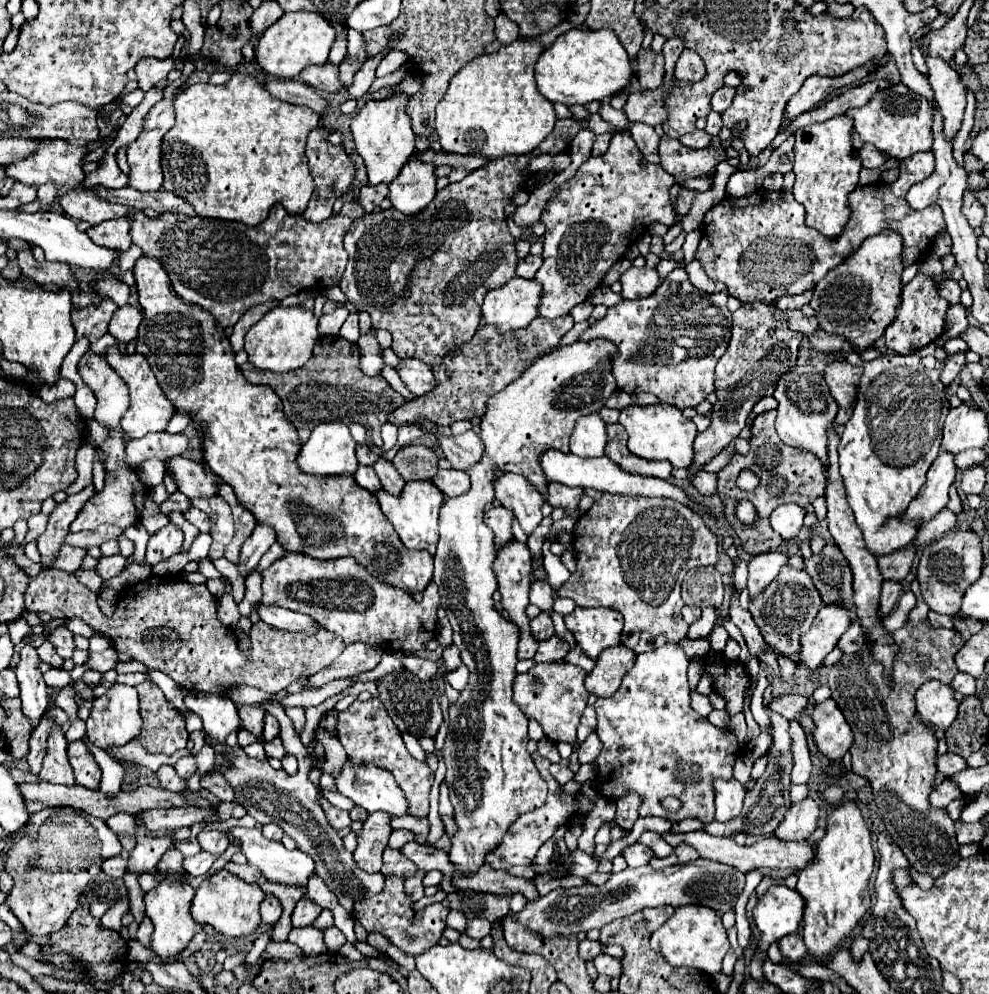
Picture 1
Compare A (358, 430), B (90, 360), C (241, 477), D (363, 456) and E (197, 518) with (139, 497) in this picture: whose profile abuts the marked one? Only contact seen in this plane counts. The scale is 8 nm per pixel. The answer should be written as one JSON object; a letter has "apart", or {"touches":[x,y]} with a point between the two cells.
{"A":"apart","B":{"touches":[114,429]},"C":"apart","D":"apart","E":"apart"}

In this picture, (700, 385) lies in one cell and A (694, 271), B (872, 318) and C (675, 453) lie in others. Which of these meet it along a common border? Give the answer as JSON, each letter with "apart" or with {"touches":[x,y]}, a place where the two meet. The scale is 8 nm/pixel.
{"A":{"touches":[704,290]},"B":"apart","C":{"touches":[671,403]}}

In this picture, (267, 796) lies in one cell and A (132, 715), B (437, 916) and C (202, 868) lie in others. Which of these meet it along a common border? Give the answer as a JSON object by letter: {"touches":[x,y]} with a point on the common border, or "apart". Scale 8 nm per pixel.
{"A":"apart","B":{"touches":[373,895]},"C":"apart"}

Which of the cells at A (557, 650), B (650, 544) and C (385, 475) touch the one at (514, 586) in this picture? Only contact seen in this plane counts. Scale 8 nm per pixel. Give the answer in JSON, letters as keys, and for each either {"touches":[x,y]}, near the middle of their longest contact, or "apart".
{"A":{"touches":[537,649]},"B":{"touches":[529,591]},"C":"apart"}

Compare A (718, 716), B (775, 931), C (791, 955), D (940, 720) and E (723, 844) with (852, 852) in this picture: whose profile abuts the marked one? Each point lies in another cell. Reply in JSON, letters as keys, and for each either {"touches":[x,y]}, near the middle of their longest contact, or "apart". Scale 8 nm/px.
{"A":"apart","B":{"touches":[803,900]},"C":{"touches":[803,941]},"D":"apart","E":{"touches":[814,858]}}

